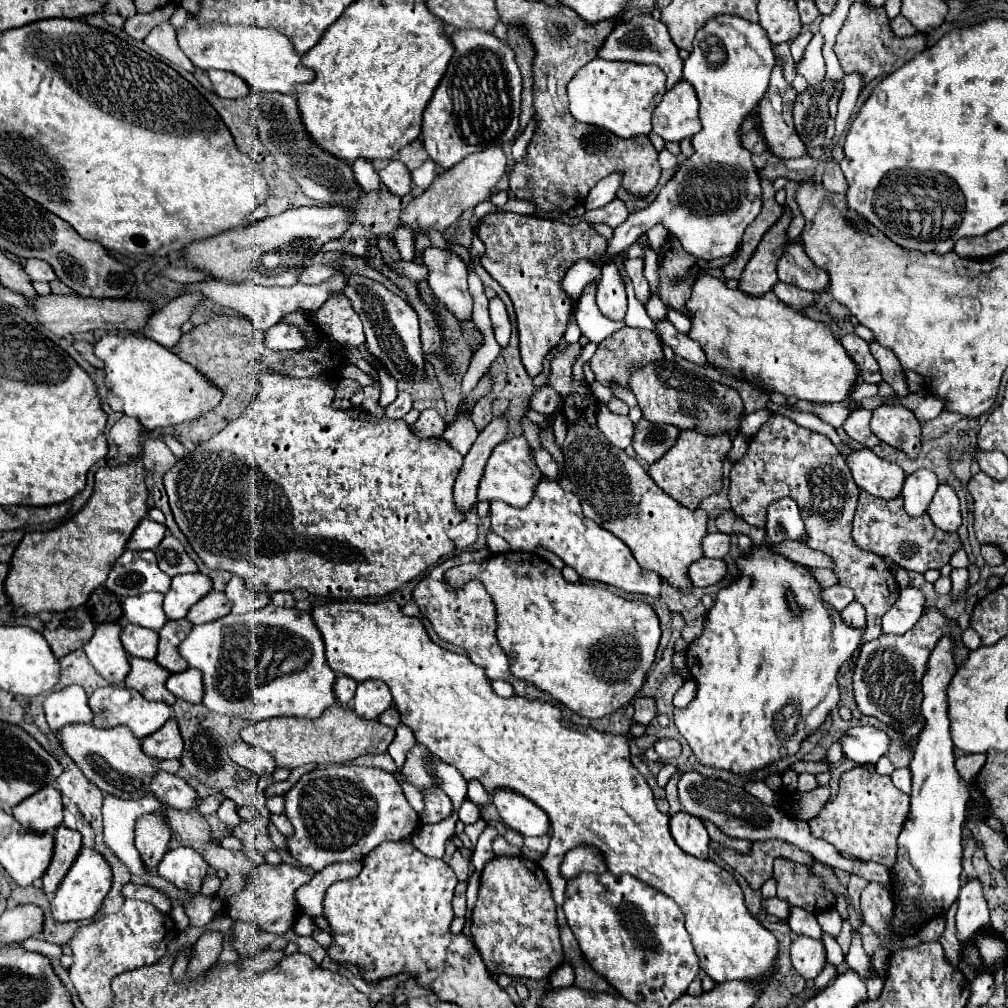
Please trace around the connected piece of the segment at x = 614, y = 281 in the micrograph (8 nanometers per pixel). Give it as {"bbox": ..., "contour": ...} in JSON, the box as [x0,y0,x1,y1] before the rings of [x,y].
{"bbox":[597,260,627,320],"contour":[[[613,260],[603,266],[603,276],[597,288],[597,306],[609,320],[623,320],[627,312],[627,294]]]}

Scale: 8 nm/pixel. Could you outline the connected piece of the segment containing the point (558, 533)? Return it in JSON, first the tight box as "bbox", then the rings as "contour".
{"bbox":[491,480,661,596],"contour":[[[541,480],[533,500],[527,508],[515,508],[503,504],[499,500],[491,502],[491,530],[505,538],[515,552],[533,552],[537,546],[545,546],[553,554],[557,554],[567,566],[575,568],[577,574],[585,580],[597,580],[609,586],[615,586],[625,592],[659,596],[661,578],[657,572],[645,570],[637,564],[631,550],[611,532],[587,520],[581,512],[579,498],[571,492],[565,492],[559,482]]]}

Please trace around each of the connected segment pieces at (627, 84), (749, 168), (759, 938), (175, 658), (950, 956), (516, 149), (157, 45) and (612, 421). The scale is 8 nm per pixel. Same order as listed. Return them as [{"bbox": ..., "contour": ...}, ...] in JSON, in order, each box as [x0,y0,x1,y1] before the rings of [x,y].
[{"bbox":[567,58,665,138],"contour":[[[595,58],[579,68],[569,80],[567,94],[571,100],[571,114],[577,122],[607,128],[621,138],[649,134],[653,110],[665,94],[665,72],[651,64],[643,66],[635,62]]]},{"bbox":[561,16,775,306],"contour":[[[715,16],[697,32],[697,36],[693,40],[693,50],[691,50],[689,58],[685,60],[685,68],[683,68],[683,78],[693,86],[693,90],[699,98],[699,120],[703,126],[701,132],[693,136],[695,154],[681,164],[679,172],[661,188],[661,192],[653,204],[649,204],[641,212],[631,214],[621,226],[617,226],[613,230],[613,238],[609,240],[607,252],[603,256],[599,256],[599,260],[577,260],[567,270],[567,276],[563,276],[561,288],[563,288],[563,292],[567,292],[567,296],[574,301],[575,306],[583,294],[583,288],[589,282],[599,280],[601,266],[607,260],[611,260],[615,254],[627,250],[627,246],[635,244],[637,238],[641,234],[645,234],[649,228],[653,228],[657,222],[663,222],[665,228],[669,230],[669,234],[677,236],[681,240],[683,248],[689,254],[699,256],[701,260],[715,260],[715,258],[729,256],[735,252],[735,248],[741,244],[745,228],[761,212],[759,172],[751,162],[751,152],[747,152],[739,142],[741,140],[739,126],[763,98],[767,84],[769,84],[773,64],[775,64],[773,46],[767,40],[767,34],[763,32],[763,28],[755,22],[743,20],[739,16]]]},{"bbox":[311,600,777,984],"contour":[[[325,600],[325,604],[313,606],[311,616],[323,636],[327,662],[333,672],[343,672],[357,682],[369,678],[383,680],[393,694],[401,722],[413,730],[417,742],[423,744],[433,756],[457,766],[465,780],[479,780],[489,794],[499,788],[519,792],[547,812],[551,820],[551,846],[539,866],[549,876],[547,880],[557,906],[562,906],[565,898],[563,878],[559,876],[559,864],[563,862],[565,852],[577,846],[593,846],[603,852],[611,874],[627,872],[679,904],[699,956],[699,966],[707,976],[711,976],[713,982],[721,984],[735,978],[759,980],[773,974],[773,962],[777,960],[775,936],[749,914],[743,902],[743,892],[733,874],[711,860],[693,858],[675,844],[667,828],[669,816],[657,810],[649,784],[629,760],[627,736],[603,734],[595,728],[571,724],[563,718],[559,706],[545,700],[497,696],[485,672],[477,664],[463,654],[455,654],[433,644],[421,620],[405,616],[393,600]]]},{"bbox":[157,618,193,672],"contour":[[[183,618],[183,620],[169,620],[161,630],[159,630],[159,652],[157,652],[157,662],[163,664],[169,672],[183,672],[187,670],[187,662],[179,656],[179,644],[187,638],[187,632],[191,632],[193,624]]]},{"bbox":[939,902,961,966],"contour":[[[957,902],[953,904],[953,908],[949,908],[946,912],[946,928],[943,930],[945,934],[939,938],[939,942],[941,942],[941,946],[943,946],[943,952],[945,952],[945,958],[947,958],[947,962],[949,964],[953,964],[953,966],[957,966],[959,962],[961,962],[961,944],[959,944],[959,940],[955,938],[955,915],[957,912]]]},{"bbox":[513,116,537,160],"contour":[[[533,116],[525,130],[516,137],[515,144],[513,144],[513,158],[515,158],[515,160],[521,160],[521,158],[525,156],[527,142],[529,142],[529,140],[533,137],[536,128],[537,120]]]},{"bbox":[147,22,195,72],"contour":[[[163,22],[163,24],[155,26],[147,34],[147,46],[153,48],[167,62],[171,62],[175,66],[181,66],[187,72],[195,72],[195,66],[191,64],[191,60],[187,60],[187,56],[183,56],[183,52],[179,50],[177,38],[175,38],[175,28],[169,22]]]},{"bbox":[597,406,633,448],"contour":[[[599,406],[597,424],[599,424],[601,432],[611,440],[613,446],[627,448],[631,445],[633,422],[629,420],[629,416],[619,416],[619,414],[609,412],[605,406]]]}]

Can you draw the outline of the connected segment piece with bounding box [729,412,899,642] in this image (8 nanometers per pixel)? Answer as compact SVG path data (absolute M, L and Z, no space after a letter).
M773 412L773 416L759 428L759 432L749 440L747 446L747 454L745 458L741 458L733 470L731 470L731 486L729 486L729 502L731 502L731 510L743 518L747 524L755 526L755 528L765 528L765 514L767 514L767 506L773 500L779 500L783 496L793 498L803 514L803 520L807 524L807 534L809 540L805 542L807 546L825 552L827 556L831 556L835 560L835 568L833 572L839 576L839 582L849 586L855 592L855 600L861 602L867 610L867 630L863 636L863 642L875 640L881 636L881 616L895 604L895 600L899 598L899 586L893 580L891 570L887 568L887 564L883 562L881 556L867 552L863 548L859 548L851 536L851 522L853 522L853 514L855 514L855 506L857 506L857 498L859 498L859 488L851 476L851 470L847 468L845 458L841 456L841 452L833 446L833 442L819 434L819 432L811 432L807 428L797 426L793 420L781 416L779 412Z

